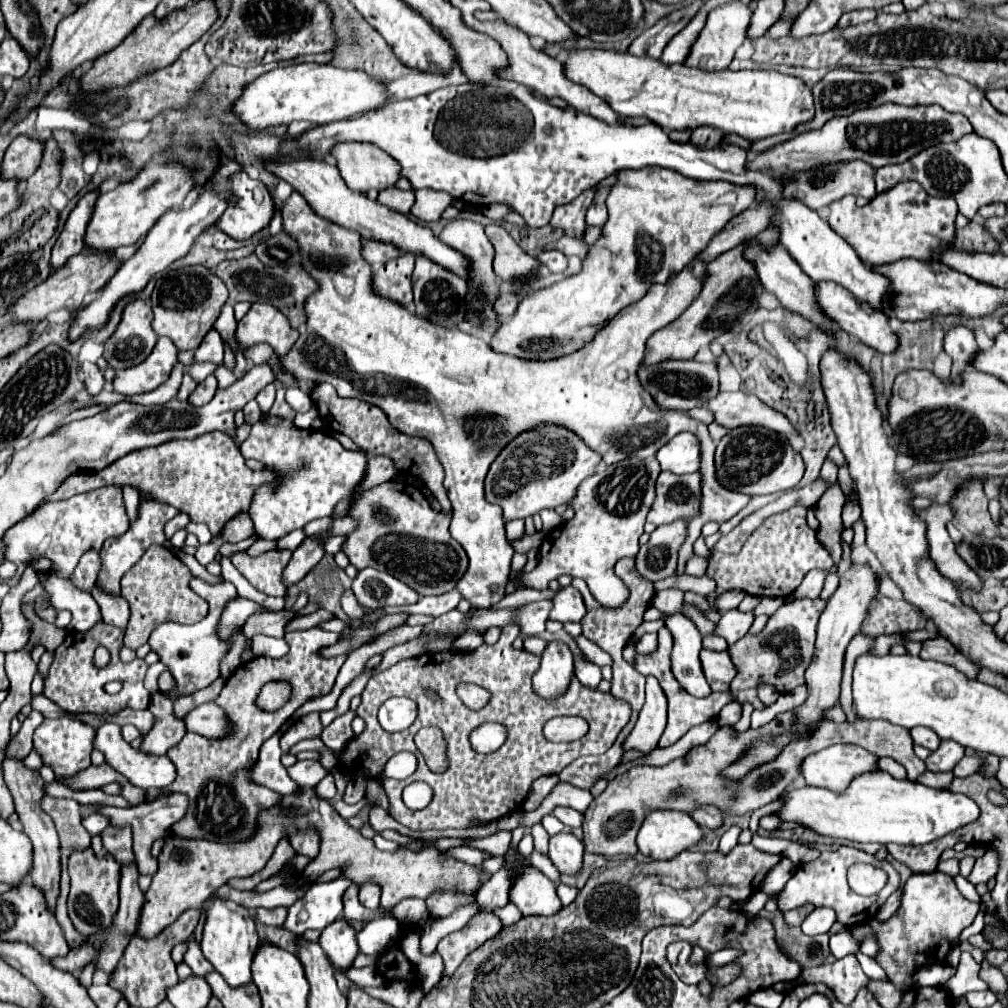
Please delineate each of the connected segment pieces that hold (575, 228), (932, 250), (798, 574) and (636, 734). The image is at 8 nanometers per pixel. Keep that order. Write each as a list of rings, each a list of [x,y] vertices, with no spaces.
[[[584,190],[572,202],[568,202],[564,206],[558,206],[554,210],[554,214],[552,214],[550,226],[552,228],[562,228],[566,234],[572,234],[576,240],[582,240],[584,232],[588,228],[584,216],[586,216],[586,208],[590,206],[592,198],[594,198],[594,192],[592,190]]]
[[[900,182],[894,188],[876,194],[862,208],[856,206],[854,196],[832,202],[828,224],[836,234],[842,234],[842,238],[846,238],[870,266],[884,266],[904,258],[934,262],[940,252],[954,246],[956,212],[954,198],[932,198],[918,182]]]
[[[794,506],[766,518],[766,522],[762,522],[762,526],[750,534],[738,554],[712,554],[706,576],[716,580],[716,590],[706,596],[706,602],[713,606],[717,597],[728,590],[744,590],[746,594],[758,598],[786,598],[800,586],[810,570],[830,570],[832,566],[834,560],[824,546],[820,546],[816,530],[806,524],[806,508]]]
[[[654,676],[646,678],[646,704],[640,710],[638,722],[630,736],[624,742],[624,750],[638,748],[644,754],[656,748],[662,730],[666,726],[666,694],[662,694],[662,688]]]

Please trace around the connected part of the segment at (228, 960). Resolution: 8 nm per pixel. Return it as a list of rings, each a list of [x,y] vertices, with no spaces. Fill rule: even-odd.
[[[208,900],[204,906],[206,910],[206,924],[204,924],[204,938],[200,942],[204,958],[210,960],[210,964],[216,968],[218,974],[228,982],[228,986],[246,986],[252,982],[252,960],[258,950],[258,934],[256,924],[252,920],[252,914],[248,908],[230,902],[230,900]]]

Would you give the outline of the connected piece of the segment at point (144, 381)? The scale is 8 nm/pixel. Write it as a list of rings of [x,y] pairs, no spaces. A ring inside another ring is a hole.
[[[158,338],[152,354],[138,366],[120,370],[112,382],[114,392],[132,396],[142,394],[158,388],[162,382],[168,380],[172,366],[178,362],[176,346],[170,338]]]

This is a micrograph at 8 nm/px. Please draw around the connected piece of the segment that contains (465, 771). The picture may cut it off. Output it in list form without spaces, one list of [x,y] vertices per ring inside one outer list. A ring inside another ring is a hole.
[[[514,624],[506,626],[506,630],[502,630],[500,634],[500,640],[492,646],[480,646],[476,648],[470,656],[468,654],[460,654],[460,652],[452,652],[452,650],[446,650],[446,652],[430,652],[430,654],[422,654],[422,658],[412,658],[412,660],[406,660],[406,662],[398,662],[398,666],[374,676],[368,680],[364,692],[360,694],[362,702],[356,710],[356,714],[366,722],[366,728],[364,732],[360,732],[356,738],[352,738],[346,748],[340,752],[338,756],[338,766],[350,776],[376,776],[376,780],[382,782],[386,794],[388,794],[388,800],[390,800],[390,814],[394,820],[398,820],[400,824],[408,826],[410,830],[414,832],[424,832],[424,830],[446,830],[446,828],[470,828],[474,822],[492,822],[500,816],[506,816],[514,810],[518,810],[530,790],[530,784],[538,778],[538,776],[544,776],[544,774],[560,774],[572,760],[580,758],[580,756],[590,756],[590,754],[604,754],[618,738],[618,734],[622,732],[622,728],[628,724],[630,720],[630,704],[622,698],[616,698],[608,692],[600,692],[600,690],[590,690],[590,688],[584,688],[580,686],[580,682],[574,678],[574,682],[570,684],[570,690],[564,694],[564,698],[560,698],[558,702],[546,702],[544,698],[538,698],[534,692],[532,692],[532,676],[536,674],[538,670],[538,656],[534,654],[528,654],[524,650],[514,650],[512,642],[514,638],[518,636],[518,628]],[[458,682],[474,682],[474,684],[480,684],[480,686],[486,686],[486,690],[490,690],[492,694],[492,702],[482,708],[480,712],[472,712],[468,706],[462,704],[462,700],[456,696],[456,684]],[[424,684],[434,688],[440,696],[442,702],[432,702],[430,698],[424,696]],[[392,696],[408,696],[412,700],[416,700],[418,704],[418,718],[416,722],[404,730],[404,732],[396,732],[396,734],[390,734],[386,730],[380,728],[378,720],[376,720],[376,712],[380,708],[380,704]],[[562,714],[568,714],[568,716],[582,716],[588,724],[590,724],[590,730],[586,732],[586,736],[582,740],[576,740],[576,742],[570,742],[570,744],[554,744],[554,742],[548,742],[542,734],[542,726],[546,724],[546,720],[554,718],[554,716],[562,716]],[[484,722],[500,722],[506,730],[508,730],[508,736],[506,736],[506,742],[496,750],[496,752],[490,752],[490,754],[480,754],[476,752],[472,746],[470,746],[470,734],[474,728],[478,728],[480,724]],[[424,726],[436,726],[442,730],[444,734],[444,742],[446,742],[446,756],[448,756],[448,762],[450,766],[442,772],[442,774],[436,774],[432,772],[428,766],[426,766],[426,760],[424,756],[420,754],[420,750],[416,748],[414,744],[414,736],[420,728]],[[402,750],[408,750],[408,752],[414,752],[416,758],[418,758],[418,770],[406,778],[406,780],[394,780],[394,778],[384,778],[384,766],[386,762],[390,760],[390,756],[402,752]],[[412,782],[426,782],[432,790],[434,790],[434,796],[432,796],[432,802],[424,808],[424,810],[408,810],[406,804],[402,802],[402,790],[412,784]]]

